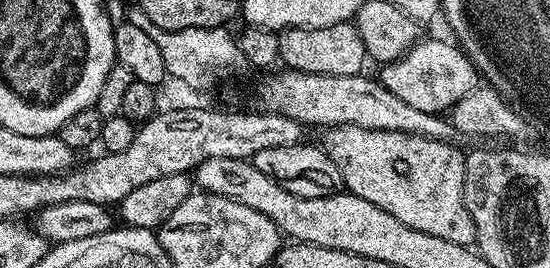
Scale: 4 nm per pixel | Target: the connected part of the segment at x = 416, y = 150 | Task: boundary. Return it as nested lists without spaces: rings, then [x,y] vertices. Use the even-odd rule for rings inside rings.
[[[338,124],[330,127],[323,141],[325,153],[339,166],[341,183],[348,195],[358,196],[379,210],[387,210],[391,218],[399,218],[403,226],[411,226],[411,230],[419,230],[427,234],[435,234],[435,238],[444,238],[446,242],[455,242],[464,248],[470,247],[477,239],[475,222],[465,205],[463,182],[465,181],[466,153],[460,152],[448,139],[432,140],[430,136],[412,136],[402,132],[387,130],[363,130],[354,124]]]

